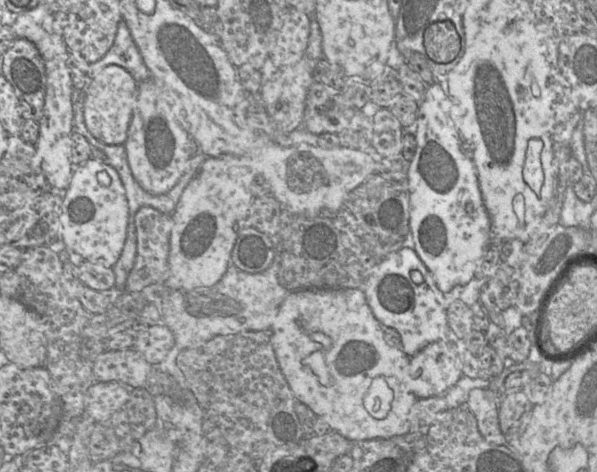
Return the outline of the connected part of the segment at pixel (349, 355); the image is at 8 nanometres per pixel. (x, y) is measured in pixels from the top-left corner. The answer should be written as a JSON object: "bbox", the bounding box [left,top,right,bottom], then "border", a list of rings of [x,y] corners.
{"bbox":[270,288,418,443],"border":[[[321,288],[289,291],[272,322],[270,339],[278,366],[295,399],[309,407],[316,416],[323,417],[332,431],[341,434],[354,443],[369,439],[389,439],[393,436],[405,435],[410,431],[409,413],[418,398],[407,388],[403,380],[405,372],[408,371],[406,356],[399,347],[390,345],[384,339],[382,325],[373,315],[362,289]]]}

